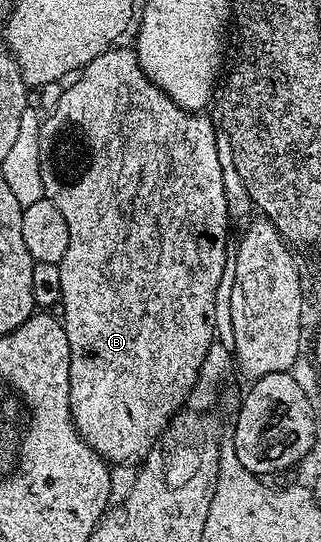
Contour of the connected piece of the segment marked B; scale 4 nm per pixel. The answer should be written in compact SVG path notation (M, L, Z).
M114 46L108 52L102 54L99 58L94 60L81 69L77 80L61 97L57 100L57 105L53 108L53 113L49 117L44 117L41 120L41 137L39 138L39 154L41 155L41 173L43 174L43 190L45 191L45 199L50 200L55 206L59 206L59 214L63 214L63 218L67 222L67 234L69 241L67 242L67 254L63 254L59 265L57 280L61 283L61 308L65 311L63 315L63 323L65 326L65 333L67 334L67 342L71 346L71 414L75 426L79 430L79 434L89 443L94 452L107 462L113 464L131 464L136 465L138 462L144 460L148 452L153 449L155 442L165 432L170 422L173 421L174 416L186 407L187 401L193 395L193 387L199 378L199 366L203 366L203 358L207 358L207 350L215 343L215 333L217 327L215 326L215 290L219 290L219 278L223 278L223 266L231 259L231 240L229 244L229 227L231 221L229 219L229 211L227 210L227 194L223 194L223 170L219 166L219 150L217 149L217 133L218 129L208 120L207 115L198 112L189 112L187 109L180 108L179 105L173 101L167 93L159 86L149 80L147 74L140 68L137 63L137 53L132 47L121 48L122 46Z

